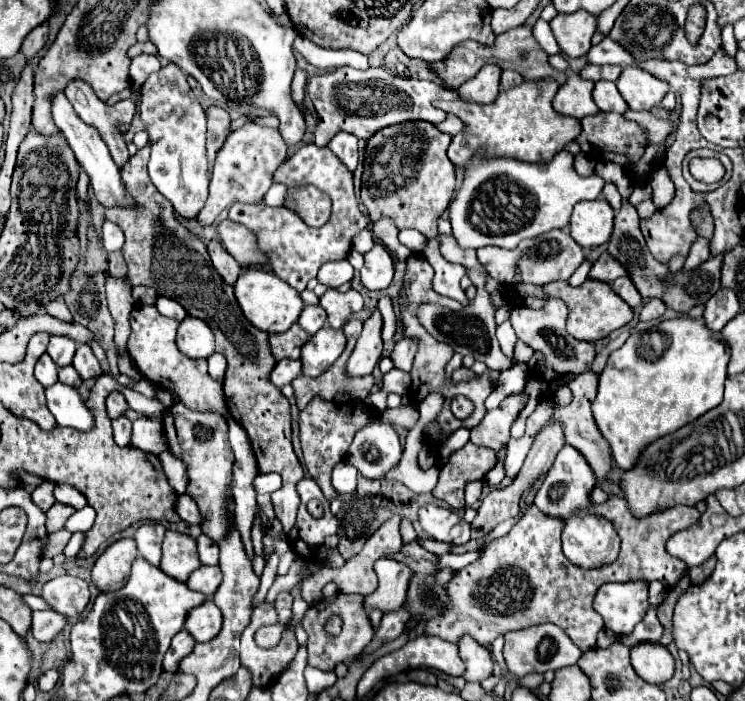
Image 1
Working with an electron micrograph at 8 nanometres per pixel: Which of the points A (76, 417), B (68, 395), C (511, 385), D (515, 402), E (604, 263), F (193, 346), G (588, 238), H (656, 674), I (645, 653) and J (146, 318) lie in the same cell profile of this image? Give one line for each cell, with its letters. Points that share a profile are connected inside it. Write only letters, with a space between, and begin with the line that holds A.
A B
C
D
E
F
G
H I
J

